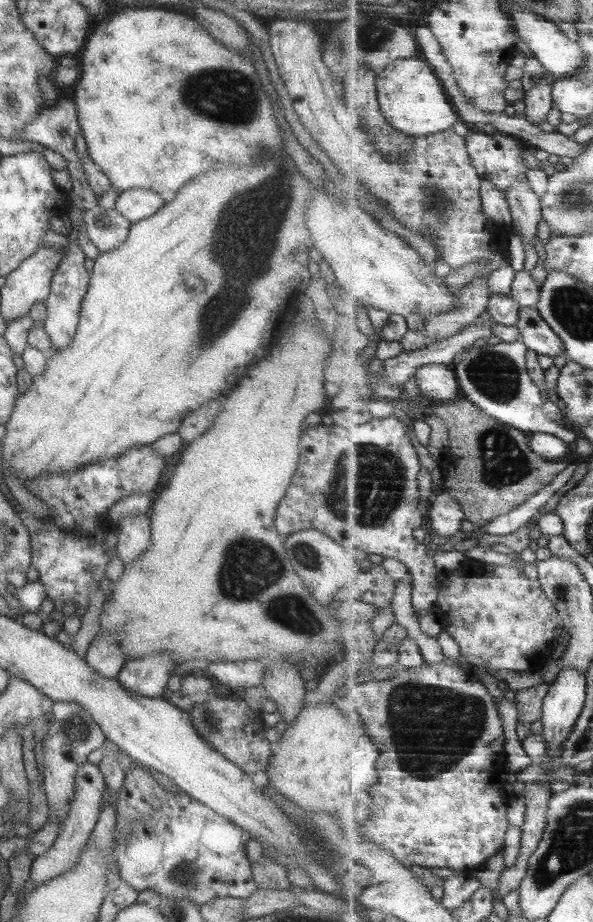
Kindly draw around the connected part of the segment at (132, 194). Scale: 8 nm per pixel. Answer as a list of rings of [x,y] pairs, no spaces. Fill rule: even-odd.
[[[130,188],[119,192],[114,209],[132,224],[157,212],[163,203],[159,193],[145,188]]]

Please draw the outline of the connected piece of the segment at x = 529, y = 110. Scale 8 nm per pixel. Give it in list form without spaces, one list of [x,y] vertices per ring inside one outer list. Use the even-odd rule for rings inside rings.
[[[548,72],[546,78],[526,79],[527,89],[525,91],[525,118],[531,125],[547,122],[547,116],[554,106],[553,82],[555,78]]]

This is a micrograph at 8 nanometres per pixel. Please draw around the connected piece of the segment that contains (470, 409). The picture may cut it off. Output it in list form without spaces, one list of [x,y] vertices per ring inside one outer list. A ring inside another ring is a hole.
[[[465,396],[460,397],[458,400],[449,401],[449,402],[438,402],[436,404],[433,401],[422,398],[421,403],[425,407],[426,411],[429,413],[434,413],[435,415],[439,415],[443,420],[445,420],[448,424],[448,428],[450,429],[450,447],[447,449],[447,452],[443,454],[443,460],[441,462],[441,469],[447,473],[447,491],[452,498],[455,498],[457,502],[459,502],[459,506],[461,506],[462,510],[465,513],[466,520],[470,521],[473,525],[481,528],[485,527],[485,525],[491,523],[494,518],[498,516],[507,514],[513,510],[516,510],[521,504],[525,504],[527,500],[530,500],[533,496],[536,496],[539,492],[542,492],[563,470],[566,470],[570,465],[567,459],[563,459],[562,461],[548,461],[545,459],[541,459],[539,454],[535,454],[530,447],[530,434],[524,433],[520,431],[518,428],[513,428],[511,425],[505,424],[503,421],[497,420],[493,418],[491,415],[488,415],[483,409],[480,409],[478,405],[471,403]]]

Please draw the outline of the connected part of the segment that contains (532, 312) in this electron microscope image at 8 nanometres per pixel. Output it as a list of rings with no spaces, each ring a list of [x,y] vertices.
[[[521,307],[518,320],[519,339],[540,355],[555,358],[566,354],[563,339],[541,316],[537,307]]]

